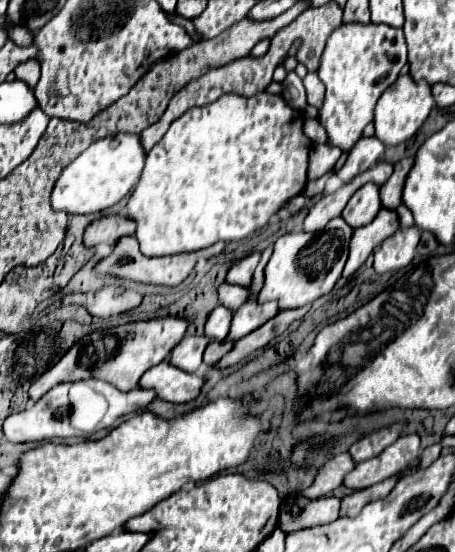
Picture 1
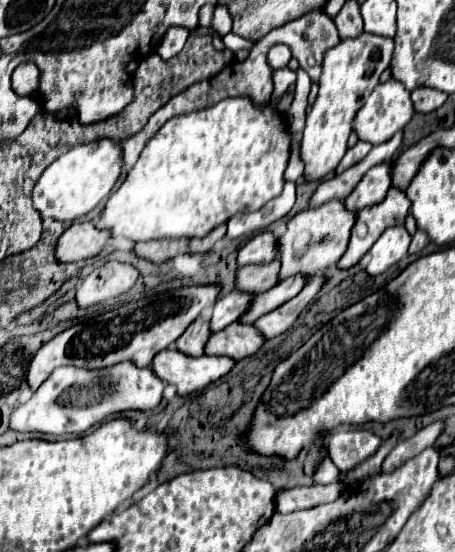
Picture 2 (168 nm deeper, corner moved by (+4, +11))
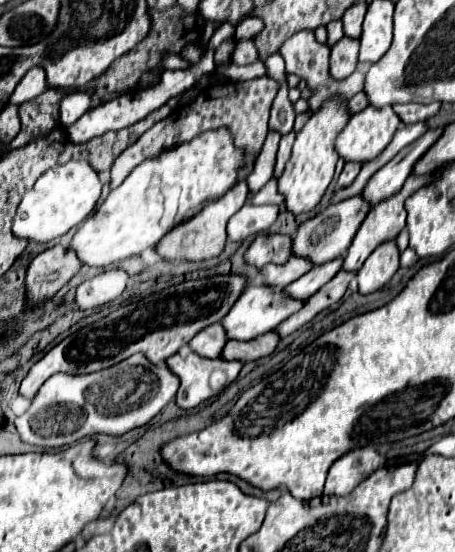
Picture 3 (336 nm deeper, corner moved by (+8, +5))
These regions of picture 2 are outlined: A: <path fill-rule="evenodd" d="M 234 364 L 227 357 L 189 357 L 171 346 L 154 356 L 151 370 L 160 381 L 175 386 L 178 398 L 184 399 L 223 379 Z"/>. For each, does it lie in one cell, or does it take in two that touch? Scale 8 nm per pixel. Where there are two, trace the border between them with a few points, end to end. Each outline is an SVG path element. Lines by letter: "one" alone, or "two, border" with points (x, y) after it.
A: one

